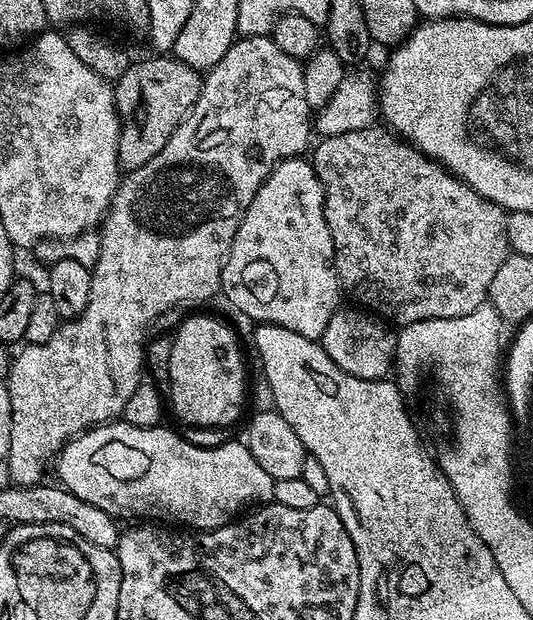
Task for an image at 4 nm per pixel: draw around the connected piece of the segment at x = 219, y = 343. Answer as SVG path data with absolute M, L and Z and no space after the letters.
M212 315L190 316L177 329L167 353L170 385L166 395L171 410L176 410L182 422L196 427L228 427L240 414L245 414L244 359L235 333L222 320Z

